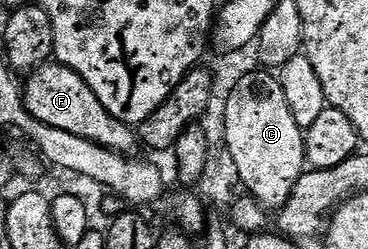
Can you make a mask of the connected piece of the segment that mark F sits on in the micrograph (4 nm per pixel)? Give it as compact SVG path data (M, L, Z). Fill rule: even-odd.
M52 60L45 66L36 66L25 79L27 83L21 86L24 108L42 124L73 133L117 154L131 156L136 153L135 149L140 149L138 133L128 123L113 117L77 72Z

